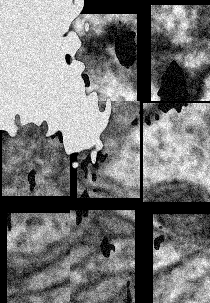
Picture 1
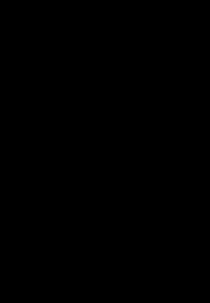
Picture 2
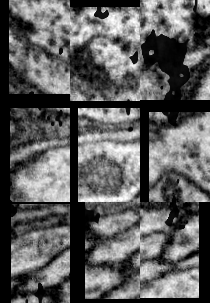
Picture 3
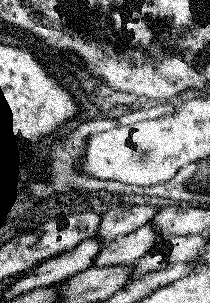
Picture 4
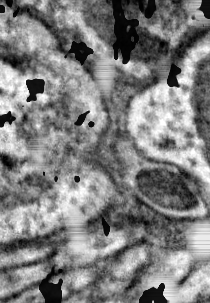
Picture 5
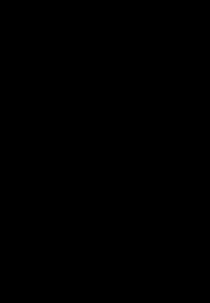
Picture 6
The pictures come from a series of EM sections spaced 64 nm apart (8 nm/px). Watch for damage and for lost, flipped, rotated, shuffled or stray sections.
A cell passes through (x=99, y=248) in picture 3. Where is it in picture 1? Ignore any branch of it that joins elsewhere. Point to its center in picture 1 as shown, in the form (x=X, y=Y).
(x=61, y=298)

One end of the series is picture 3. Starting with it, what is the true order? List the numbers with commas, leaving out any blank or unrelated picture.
3, 4, 1, 5

